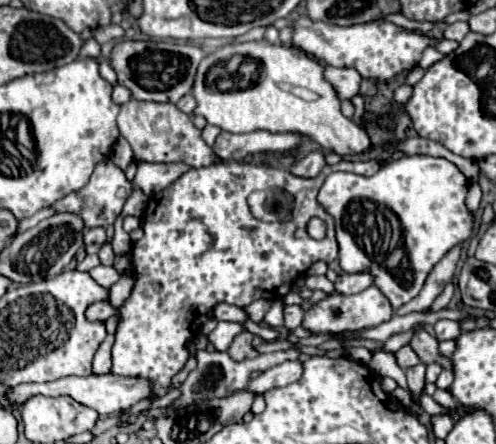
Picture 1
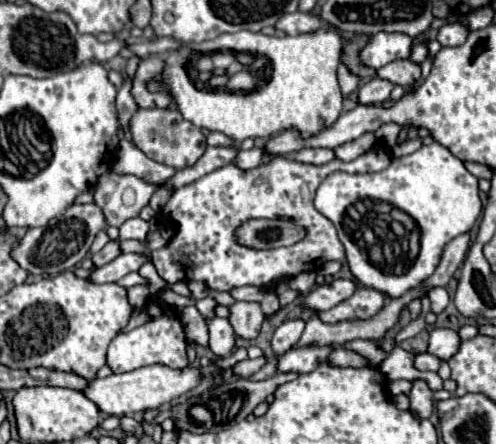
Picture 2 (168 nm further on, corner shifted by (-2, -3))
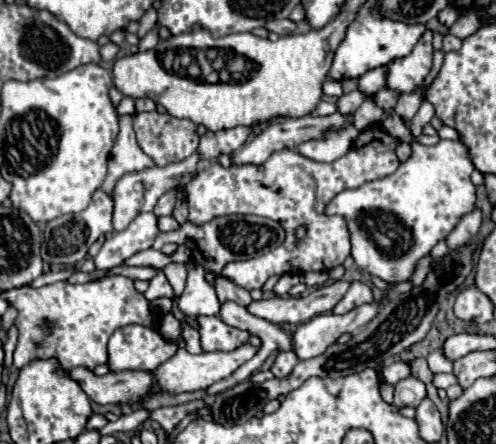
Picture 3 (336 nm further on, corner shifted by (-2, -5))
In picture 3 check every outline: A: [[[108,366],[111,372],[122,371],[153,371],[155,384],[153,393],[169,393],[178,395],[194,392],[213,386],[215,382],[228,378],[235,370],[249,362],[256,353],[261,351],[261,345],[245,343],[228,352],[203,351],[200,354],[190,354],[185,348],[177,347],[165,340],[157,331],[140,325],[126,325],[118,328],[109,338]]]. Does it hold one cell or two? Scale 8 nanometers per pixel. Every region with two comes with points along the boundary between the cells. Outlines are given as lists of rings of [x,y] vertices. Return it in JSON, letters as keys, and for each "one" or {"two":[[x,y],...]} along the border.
{"A":{"two":[[177,347],[175,353],[153,371]]}}

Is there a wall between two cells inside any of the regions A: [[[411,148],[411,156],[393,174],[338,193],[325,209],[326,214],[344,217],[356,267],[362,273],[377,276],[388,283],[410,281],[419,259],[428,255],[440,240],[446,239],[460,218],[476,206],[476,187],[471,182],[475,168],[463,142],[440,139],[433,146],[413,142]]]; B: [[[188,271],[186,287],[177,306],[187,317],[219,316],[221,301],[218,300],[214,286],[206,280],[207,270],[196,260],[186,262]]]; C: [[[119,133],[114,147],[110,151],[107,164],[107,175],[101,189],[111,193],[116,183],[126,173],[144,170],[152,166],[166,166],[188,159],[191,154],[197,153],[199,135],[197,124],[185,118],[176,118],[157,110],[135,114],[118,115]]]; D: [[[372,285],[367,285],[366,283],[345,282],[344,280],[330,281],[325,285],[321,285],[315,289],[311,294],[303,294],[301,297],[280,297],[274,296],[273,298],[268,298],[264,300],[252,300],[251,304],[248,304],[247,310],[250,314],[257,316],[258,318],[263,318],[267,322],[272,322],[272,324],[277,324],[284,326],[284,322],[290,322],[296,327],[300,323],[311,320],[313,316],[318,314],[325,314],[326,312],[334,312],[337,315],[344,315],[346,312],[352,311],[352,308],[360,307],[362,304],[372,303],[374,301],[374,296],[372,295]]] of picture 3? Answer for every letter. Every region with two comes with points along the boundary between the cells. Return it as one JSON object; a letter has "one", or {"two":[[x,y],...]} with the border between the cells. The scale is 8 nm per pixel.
{"A":"one","B":"one","C":{"two":[[135,114],[133,116],[132,129],[136,143],[155,164]]},"D":{"two":[[350,284],[342,297],[332,310]]}}

